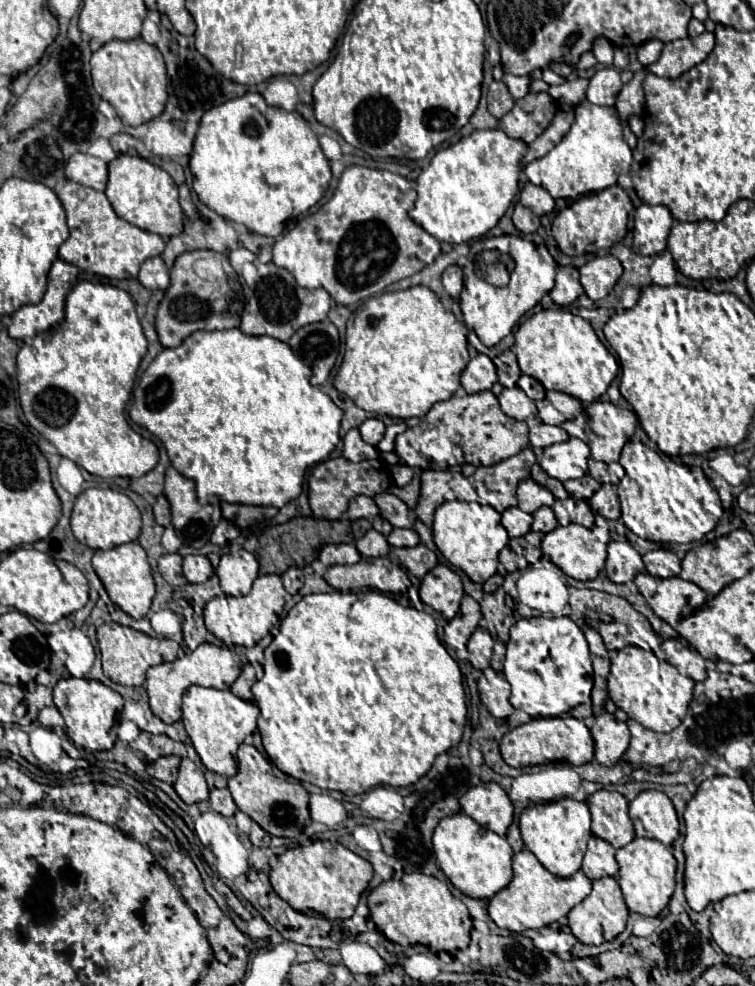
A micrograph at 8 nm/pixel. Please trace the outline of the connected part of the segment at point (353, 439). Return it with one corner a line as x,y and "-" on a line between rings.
351,429
345,437
343,437
343,457
349,461
363,461
363,459
375,459
379,457
379,451
373,445
367,445
357,429

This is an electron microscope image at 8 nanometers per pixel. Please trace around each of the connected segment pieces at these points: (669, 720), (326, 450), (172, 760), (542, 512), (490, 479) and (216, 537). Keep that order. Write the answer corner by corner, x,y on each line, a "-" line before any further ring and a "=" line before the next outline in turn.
629,645
611,659
611,675
609,675
609,697
613,703
623,709
629,719
641,723
643,727
669,733
681,725
687,707
693,699
695,681
681,675
671,663
659,661
654,653
643,651
641,647
=
239,329
195,331
179,347
163,349
153,359
153,363
147,367
147,371
141,375
139,383
133,389
133,403
129,409
129,417
131,417
131,421
145,427
147,431
151,431
155,437
159,437
163,441
173,467
187,479
195,481
195,491
197,491
197,497
201,503
227,501
227,503
247,503
247,505
263,505
263,507
273,505
273,507
281,509
285,503
293,501
301,493
303,477
305,477
307,469
313,467
315,463
325,461
339,441
339,421
343,417
343,411
331,401
329,395
325,395
319,387
313,387
309,383
309,379
311,379
311,369
305,363
301,363
301,359
297,359
295,353
291,351
291,347
283,341
277,341
277,339
265,337
265,335
261,335
261,337
245,335
=
169,755
169,757
159,757
153,761
153,777
165,783
175,783
177,779
177,769
179,769
179,761
181,757
=
539,507
539,509
533,513
533,525
531,525
533,531
549,533
549,531
555,529
555,527
557,527
557,519
555,519
551,507
=
525,447
523,451
519,451
517,455
503,459
495,465
489,467
477,467
479,471
479,479
485,483
489,495
487,495
487,503
491,507
495,507
499,513
505,511
507,507
517,505
517,497
515,497
515,489
517,483
525,477
529,477
531,465
535,463
535,453
531,447
=
222,518
211,534
211,541
217,545
226,545
239,535
237,526

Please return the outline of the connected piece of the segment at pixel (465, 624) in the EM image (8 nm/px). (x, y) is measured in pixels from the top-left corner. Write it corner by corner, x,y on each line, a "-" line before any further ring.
463,595
459,613
451,621
447,621
447,625
445,625
445,633
443,633
445,645
453,653
463,653
465,645
467,645
467,641
471,637
471,633
479,625
479,619
481,619
479,603
475,599
471,599
469,595

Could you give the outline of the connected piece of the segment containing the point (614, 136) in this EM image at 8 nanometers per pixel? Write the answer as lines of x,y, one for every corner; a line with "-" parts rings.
583,101
575,109
575,121
563,139
541,159
535,159
525,167
525,175
533,185
539,185
559,199
575,199
585,193
595,193
617,183
621,173
627,173
631,165
631,149
623,141
621,125
613,107
597,107

